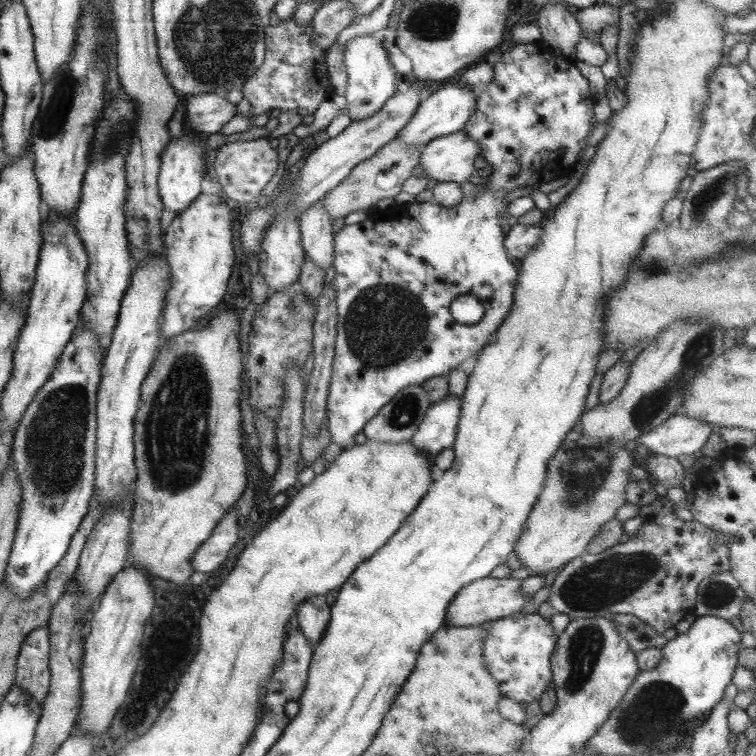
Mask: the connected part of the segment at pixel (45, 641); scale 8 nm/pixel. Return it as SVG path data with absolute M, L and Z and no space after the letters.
M46 627L29 632L18 650L13 686L27 692L29 698L42 702L48 691L49 636Z

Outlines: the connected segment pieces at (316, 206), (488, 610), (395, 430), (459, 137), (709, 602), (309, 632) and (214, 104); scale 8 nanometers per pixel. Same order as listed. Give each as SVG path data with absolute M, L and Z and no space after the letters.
M323 200L313 202L298 215L301 246L304 256L311 258L321 270L325 270L333 262L333 233L331 218L323 208Z
M485 577L469 582L459 589L459 592L451 598L445 610L444 625L451 627L473 627L488 623L489 621L503 620L514 613L519 612L521 606L527 604L531 598L528 593L519 589L520 580L508 578Z
M405 386L363 426L366 440L408 442L423 420L429 396L421 386Z
M462 131L429 140L423 146L419 166L428 179L461 186L476 170L473 165L481 148Z
M729 571L717 572L705 576L696 588L696 601L692 614L716 616L729 620L737 617L746 594Z
M313 596L313 598L305 598L303 602L297 602L294 614L297 618L298 630L314 647L321 640L330 618L330 607L325 602L325 596Z
M199 93L188 96L185 104L184 127L201 134L219 133L220 128L237 114L237 108L223 96Z

